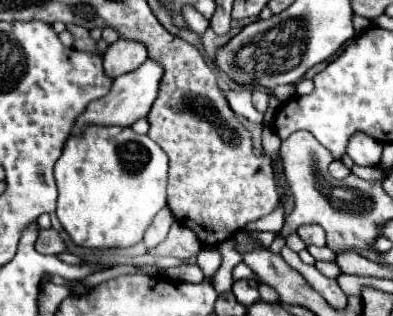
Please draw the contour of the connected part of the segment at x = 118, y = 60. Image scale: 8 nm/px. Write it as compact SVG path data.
M118 39L116 43L108 45L108 49L104 53L104 71L116 79L116 77L140 67L146 59L148 59L148 51L142 43Z

